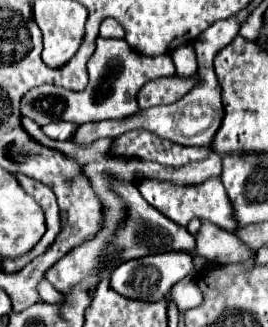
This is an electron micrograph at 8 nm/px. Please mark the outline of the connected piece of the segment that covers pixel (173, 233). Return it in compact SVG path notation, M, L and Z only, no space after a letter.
M115 181L113 183L115 191L129 203L129 217L125 219L121 231L117 233L117 247L121 249L121 259L127 261L127 259L139 259L139 257L145 257L145 255L153 255L153 253L167 253L167 251L185 251L193 257L193 263L195 263L195 269L197 271L205 271L209 269L209 265L215 265L211 263L207 257L199 257L197 251L195 251L195 237L185 229L185 227L179 227L175 225L171 219L167 219L165 215L161 215L157 209L153 209L145 199L143 195L139 193L139 189L133 185L133 183L121 183L121 181Z

